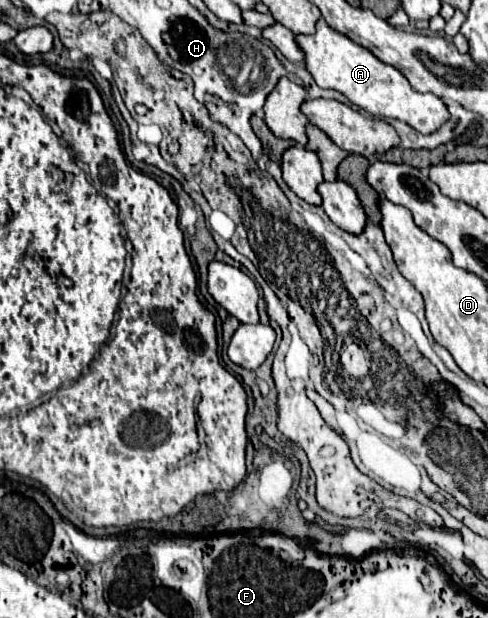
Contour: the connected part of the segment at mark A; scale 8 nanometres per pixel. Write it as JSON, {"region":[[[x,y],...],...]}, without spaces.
{"region":[[[323,19],[317,21],[317,31],[313,35],[297,35],[295,41],[299,49],[303,49],[307,71],[313,75],[315,83],[323,89],[343,93],[353,105],[359,105],[367,113],[395,117],[425,135],[437,131],[449,119],[447,107],[439,97],[415,91],[397,69],[381,63],[369,49],[357,47],[349,37],[331,31]]]}

